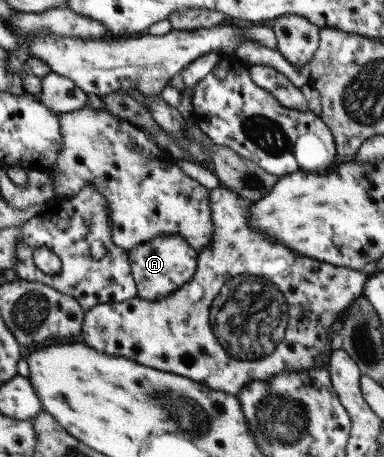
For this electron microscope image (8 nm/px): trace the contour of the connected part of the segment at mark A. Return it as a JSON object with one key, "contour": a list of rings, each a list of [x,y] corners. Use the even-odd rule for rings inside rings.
{"contour":[[[175,234],[151,238],[145,244],[137,244],[126,252],[137,296],[148,301],[169,296],[171,292],[176,291],[182,284],[191,279],[196,269],[197,253],[185,240],[181,240]]]}

